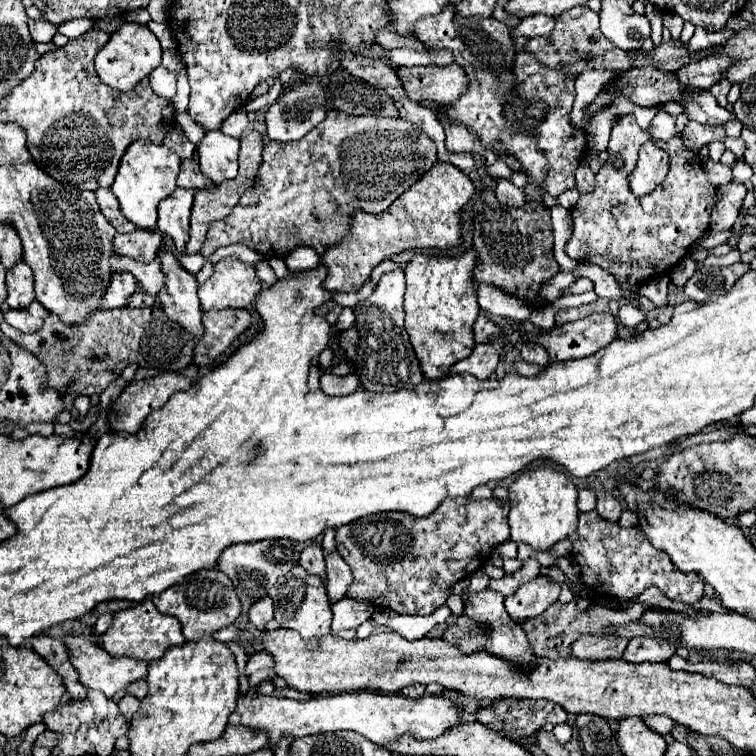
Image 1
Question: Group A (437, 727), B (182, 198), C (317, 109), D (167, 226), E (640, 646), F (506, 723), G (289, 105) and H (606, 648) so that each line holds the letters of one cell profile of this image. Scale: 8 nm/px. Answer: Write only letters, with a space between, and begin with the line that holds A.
A
B D
C G
E
F
H

